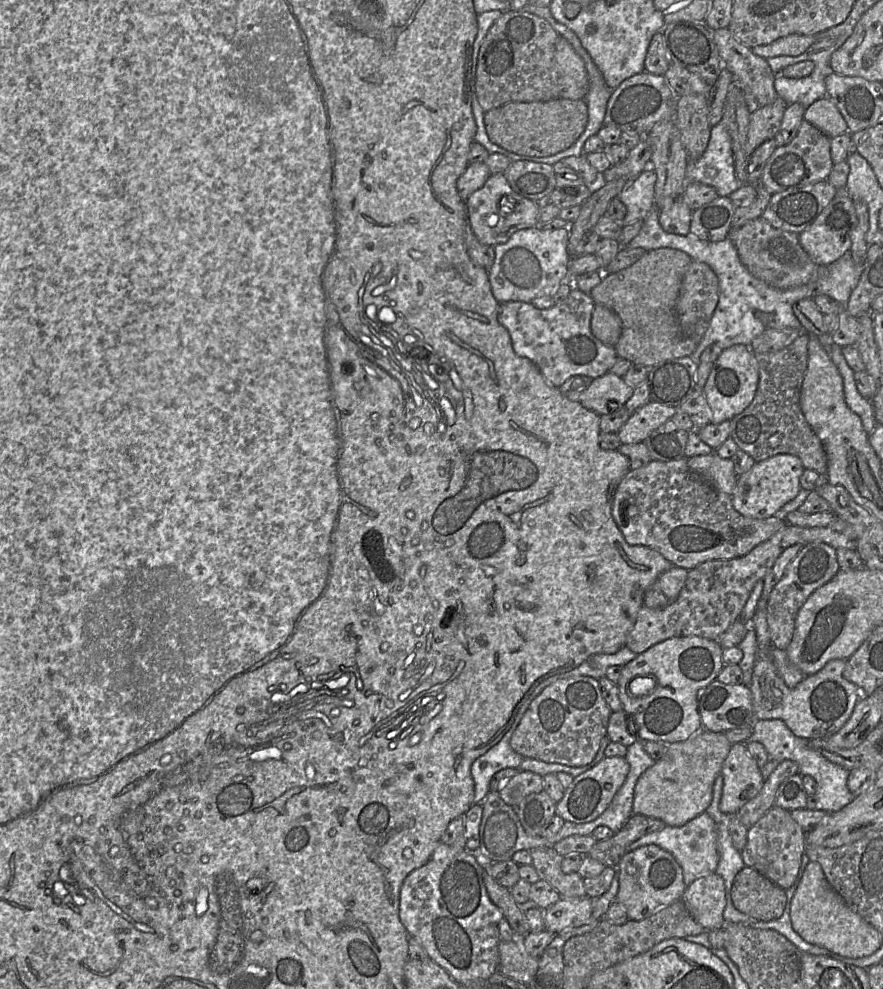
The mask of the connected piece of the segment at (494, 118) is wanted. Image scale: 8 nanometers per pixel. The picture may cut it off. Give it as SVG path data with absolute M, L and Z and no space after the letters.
M554 99L545 102L511 102L484 113L490 141L509 152L524 156L552 156L571 147L586 128L585 100Z

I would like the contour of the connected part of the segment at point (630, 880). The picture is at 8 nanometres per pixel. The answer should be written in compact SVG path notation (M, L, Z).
M654 844L628 851L616 869L619 875L616 900L625 908L629 920L645 919L660 908L681 900L686 888L682 869L676 859L668 851Z

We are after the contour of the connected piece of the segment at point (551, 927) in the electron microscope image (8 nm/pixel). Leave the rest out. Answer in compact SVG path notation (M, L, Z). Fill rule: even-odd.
M561 897L555 904L544 910L545 930L558 933L578 927L592 918L592 898Z

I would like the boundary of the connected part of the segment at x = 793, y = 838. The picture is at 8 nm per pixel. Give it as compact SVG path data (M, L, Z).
M774 806L747 830L747 843L740 855L746 866L754 868L786 890L796 879L806 848L805 836L805 831L793 820L790 811Z

